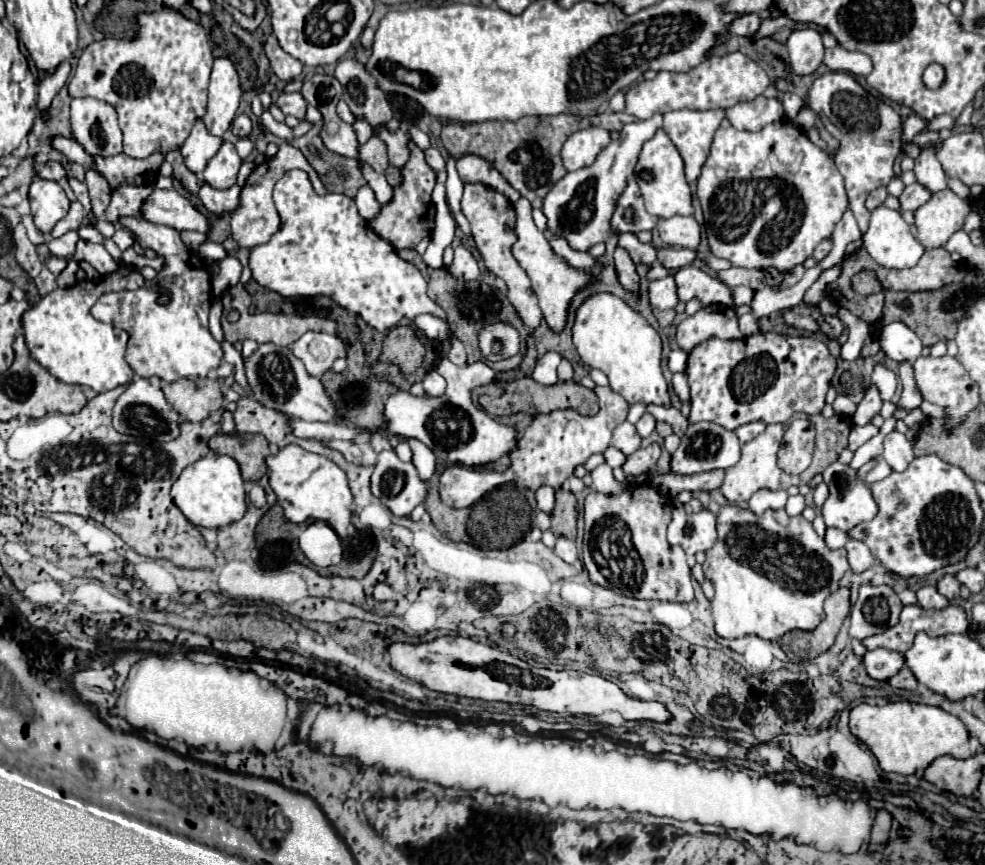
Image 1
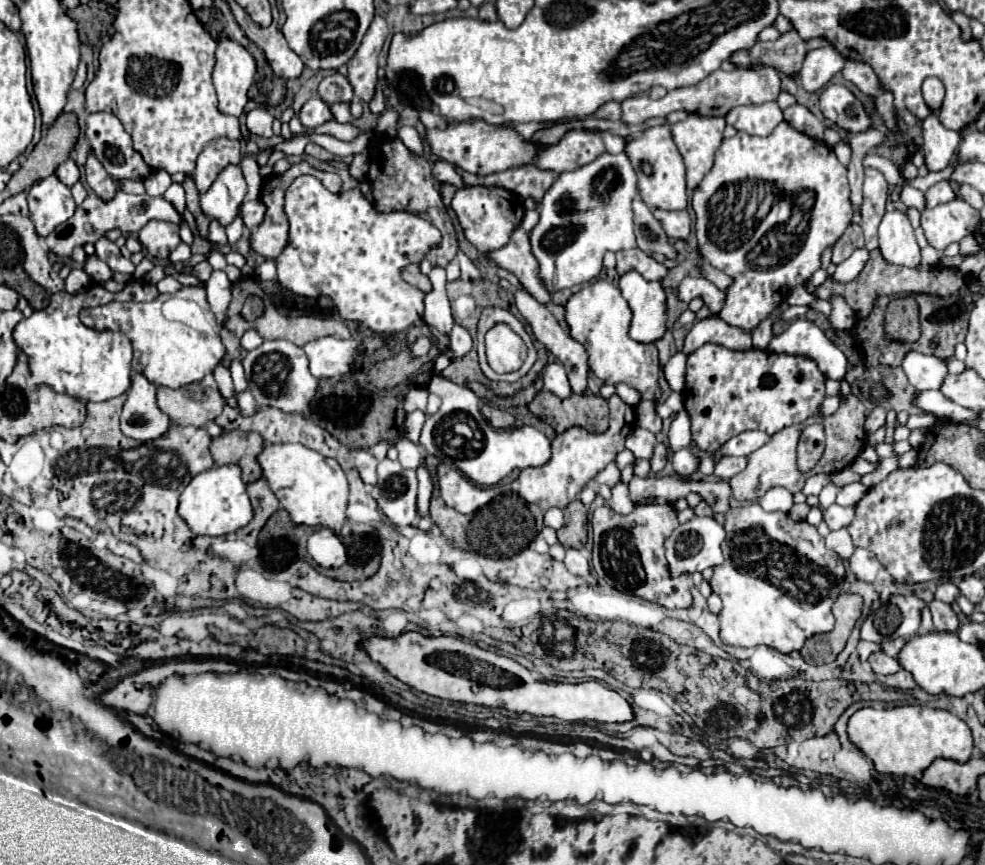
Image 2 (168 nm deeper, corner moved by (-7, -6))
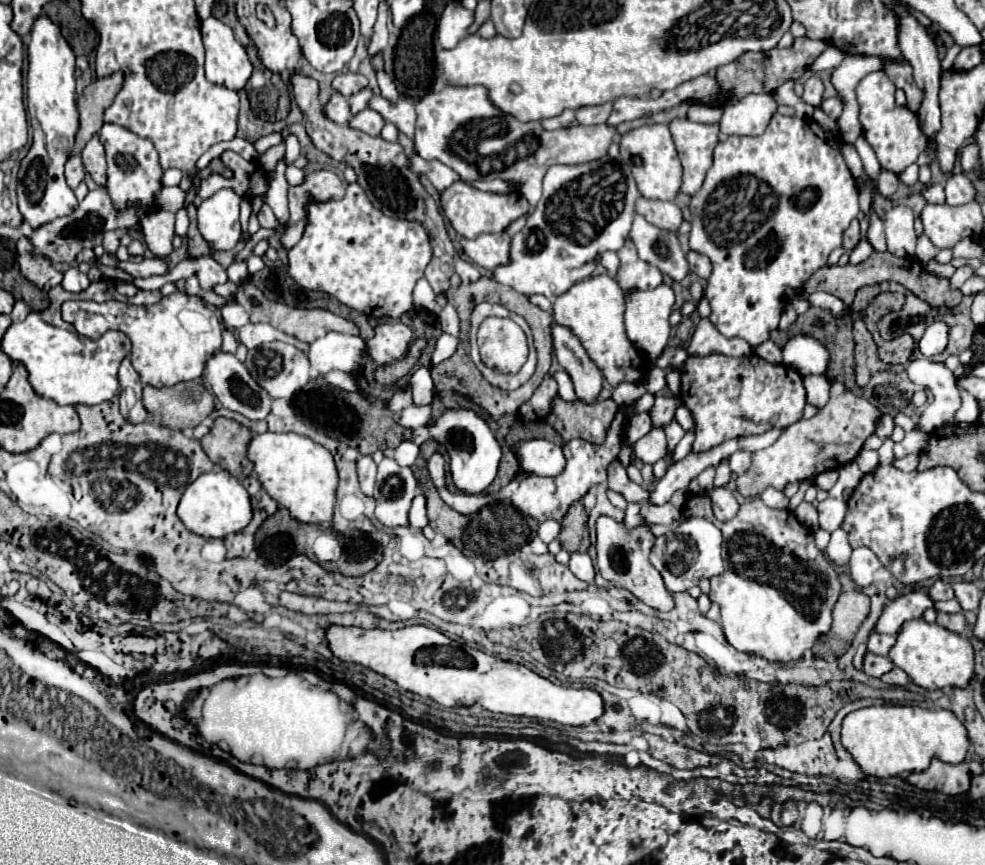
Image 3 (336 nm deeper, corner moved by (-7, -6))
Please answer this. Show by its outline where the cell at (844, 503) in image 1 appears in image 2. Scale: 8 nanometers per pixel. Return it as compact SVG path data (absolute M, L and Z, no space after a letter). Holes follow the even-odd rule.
M833 503L829 509L825 509L823 519L829 525L829 529L849 527L849 523L855 519L855 507L841 507L841 505Z

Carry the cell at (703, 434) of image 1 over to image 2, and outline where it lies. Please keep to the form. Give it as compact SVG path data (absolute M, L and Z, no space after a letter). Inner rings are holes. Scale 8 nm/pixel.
M721 455L715 459L713 475L719 479L731 479L733 475L741 473L747 465L747 457L733 457L733 455Z

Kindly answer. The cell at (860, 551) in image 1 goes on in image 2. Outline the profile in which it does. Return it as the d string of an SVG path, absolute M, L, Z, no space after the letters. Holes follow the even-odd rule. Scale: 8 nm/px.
M857 547L849 559L849 569L861 581L875 581L877 571L881 569L881 563L875 559L875 555L871 555L871 551Z

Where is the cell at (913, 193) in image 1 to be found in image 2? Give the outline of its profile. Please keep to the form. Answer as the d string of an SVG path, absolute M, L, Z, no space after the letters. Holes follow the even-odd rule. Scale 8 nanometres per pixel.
M939 181L939 183L935 183L933 187L929 187L925 191L925 207L927 209L933 209L939 203L947 203L947 201L951 201L955 197L957 195L953 193L953 187L949 185L949 181Z

